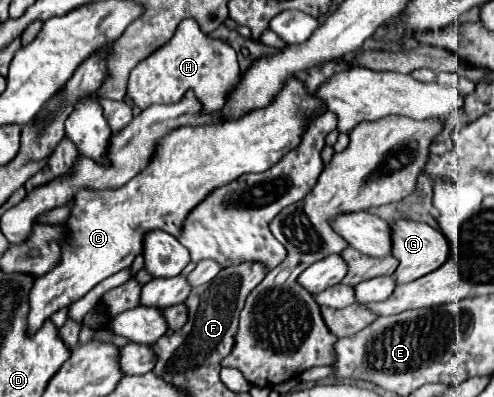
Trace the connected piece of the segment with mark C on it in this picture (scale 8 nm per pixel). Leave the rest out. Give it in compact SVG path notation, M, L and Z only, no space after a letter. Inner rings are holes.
M288 79L284 91L260 111L220 125L180 127L172 131L158 143L150 165L126 185L104 191L82 189L66 221L68 239L62 245L64 251L58 267L40 275L30 291L28 333L34 335L52 313L84 297L102 279L128 269L134 257L142 253L146 231L162 229L178 237L188 211L212 189L244 173L260 173L278 163L284 153L300 143L308 121L320 111L324 111L320 99L306 93L298 79Z

